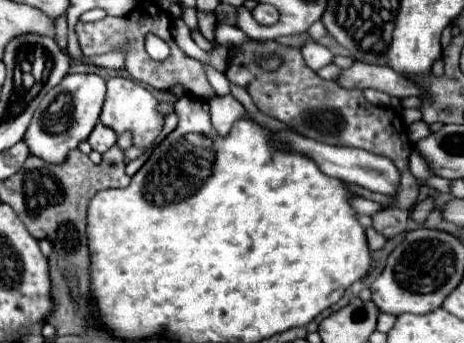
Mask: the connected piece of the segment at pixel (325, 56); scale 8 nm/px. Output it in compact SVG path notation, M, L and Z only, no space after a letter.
M308 39L300 49L305 63L313 71L317 71L317 69L321 69L321 67L325 67L325 65L329 65L332 62L332 53L326 47L313 40Z

